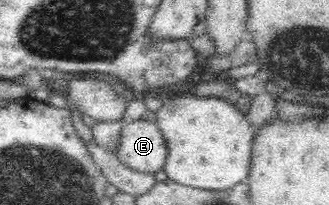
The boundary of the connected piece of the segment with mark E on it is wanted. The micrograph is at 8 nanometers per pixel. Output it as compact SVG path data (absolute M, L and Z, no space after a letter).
M136 118L123 124L121 146L115 155L133 170L156 174L165 168L168 142L157 122Z

